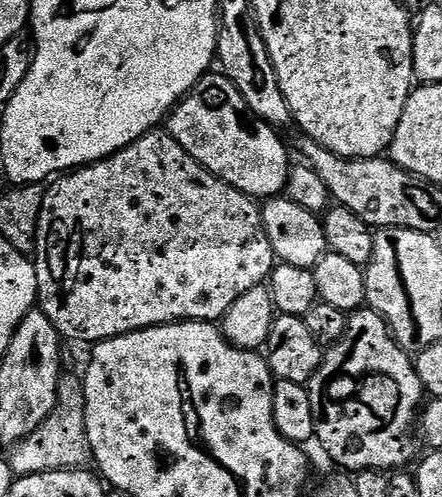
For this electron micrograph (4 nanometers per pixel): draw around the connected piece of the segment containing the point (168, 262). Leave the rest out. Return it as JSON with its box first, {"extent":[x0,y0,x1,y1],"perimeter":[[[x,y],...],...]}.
{"extent":[33,129,277,345],"perimeter":[[[156,129],[141,136],[133,145],[121,149],[116,155],[110,155],[99,163],[88,163],[62,177],[56,178],[45,190],[45,201],[41,205],[41,217],[37,225],[33,262],[37,273],[38,310],[53,321],[64,340],[94,345],[103,343],[118,335],[127,335],[131,331],[144,331],[147,327],[162,327],[165,323],[180,321],[219,321],[227,310],[242,294],[255,286],[264,286],[270,280],[271,272],[277,266],[273,245],[265,233],[263,213],[260,204],[250,195],[243,195],[235,187],[221,181],[213,173],[204,169],[172,135]]]}

